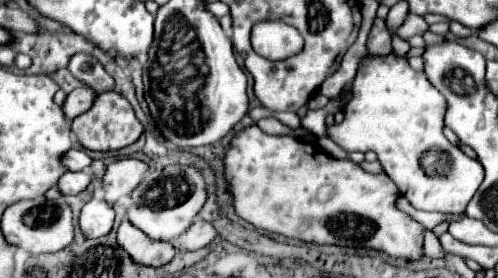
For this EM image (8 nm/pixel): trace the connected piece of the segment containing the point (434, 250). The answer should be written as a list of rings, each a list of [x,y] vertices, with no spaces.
[[[425,229],[425,233],[423,233],[423,255],[435,257],[435,259],[444,258],[441,243],[439,243],[439,239],[435,237],[435,233],[431,229]]]

